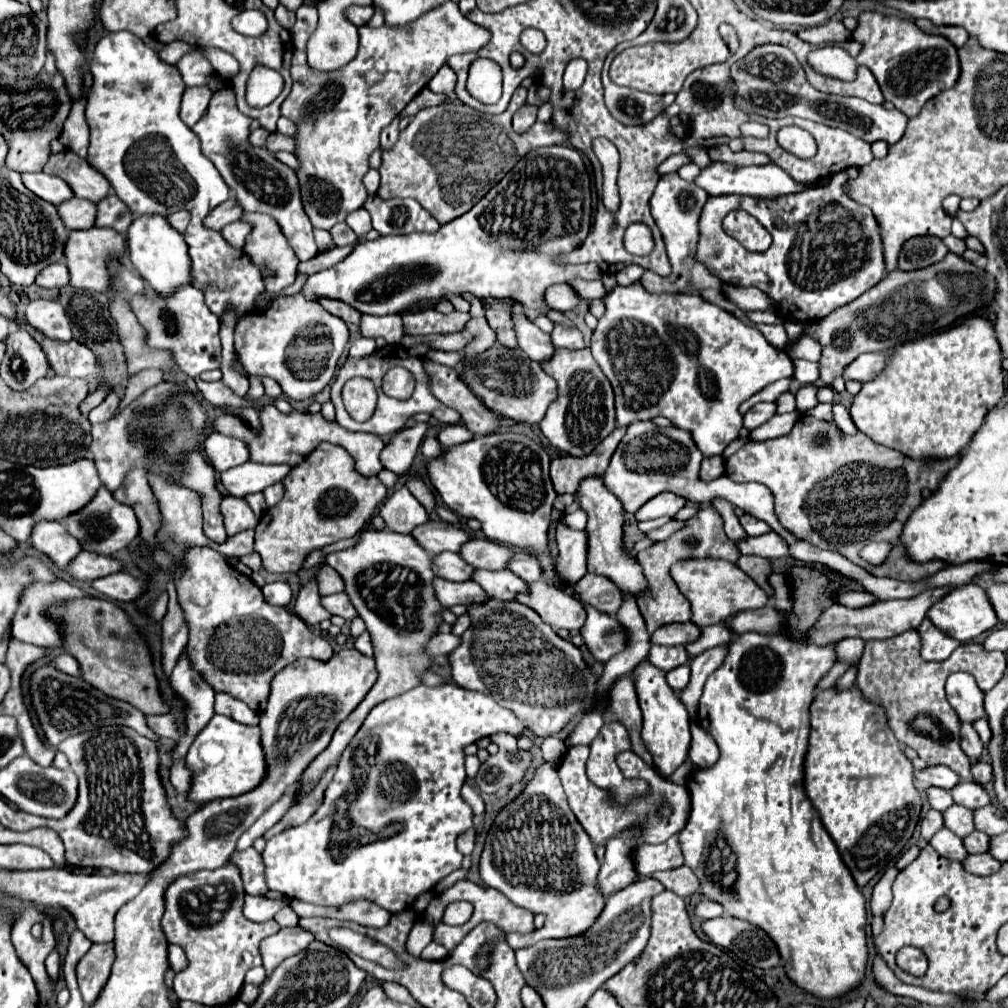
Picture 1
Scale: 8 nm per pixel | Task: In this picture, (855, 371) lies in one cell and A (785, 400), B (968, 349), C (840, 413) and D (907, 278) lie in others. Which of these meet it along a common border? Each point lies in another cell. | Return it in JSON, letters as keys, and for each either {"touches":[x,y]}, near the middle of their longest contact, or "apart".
{"A":"apart","B":{"touches":[879,373]},"C":"apart","D":{"touches":[862,354]}}

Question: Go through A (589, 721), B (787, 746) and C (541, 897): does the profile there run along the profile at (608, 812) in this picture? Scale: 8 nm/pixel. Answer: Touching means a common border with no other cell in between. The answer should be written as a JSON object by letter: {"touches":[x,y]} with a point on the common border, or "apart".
{"A":{"touches":[578,744]},"B":{"touches":[690,808]},"C":{"touches":[571,809]}}

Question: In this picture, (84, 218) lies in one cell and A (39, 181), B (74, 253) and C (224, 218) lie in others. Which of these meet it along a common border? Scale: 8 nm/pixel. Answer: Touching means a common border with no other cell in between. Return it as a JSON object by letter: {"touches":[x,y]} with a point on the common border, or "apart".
{"A":{"touches":[65,200]},"B":{"touches":[81,229]},"C":"apart"}

